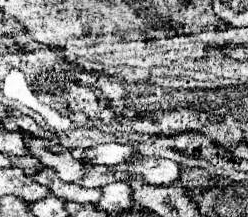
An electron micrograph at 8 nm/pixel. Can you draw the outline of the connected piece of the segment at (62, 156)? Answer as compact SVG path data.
M28 137L30 153L42 161L42 165L56 169L62 181L78 183L86 175L86 163L82 159L72 157L72 153L62 145L52 145L48 139Z

